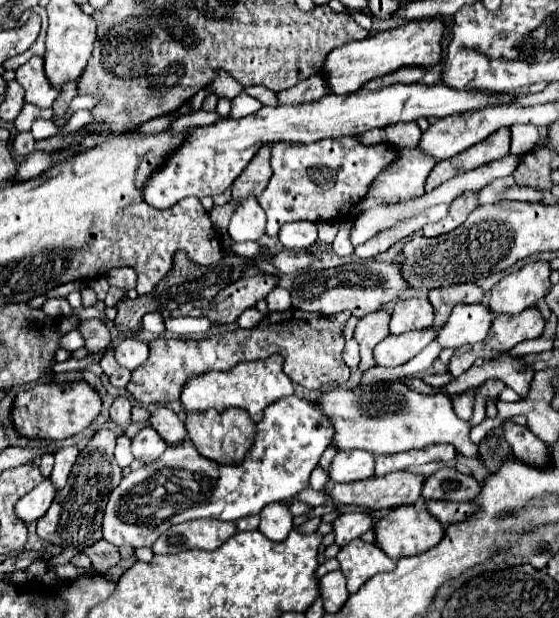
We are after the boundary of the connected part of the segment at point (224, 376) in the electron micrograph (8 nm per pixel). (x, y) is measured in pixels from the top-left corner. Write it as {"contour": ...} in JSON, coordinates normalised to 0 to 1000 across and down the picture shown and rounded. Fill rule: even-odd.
{"contour":[[[483,576],[476,583],[454,583],[454,586],[429,586],[408,602],[369,602],[351,612],[336,612],[336,618],[326,628],[322,650],[329,667],[369,667],[383,660],[386,667],[401,667],[411,657],[436,660],[447,667],[454,683],[465,683],[469,667],[476,657],[487,650],[522,641],[526,638],[526,621],[522,615],[504,602],[508,579],[504,576]]]}

